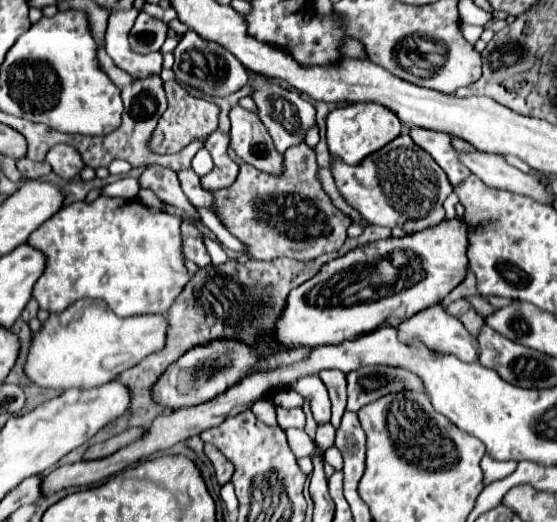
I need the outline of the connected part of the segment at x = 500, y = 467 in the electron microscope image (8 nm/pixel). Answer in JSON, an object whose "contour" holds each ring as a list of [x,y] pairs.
{"contour":[[[485,455],[481,459],[481,467],[483,467],[483,473],[485,473],[485,485],[489,485],[497,479],[503,479],[503,477],[511,475],[515,471],[517,463],[515,461],[495,461],[489,455]]]}

